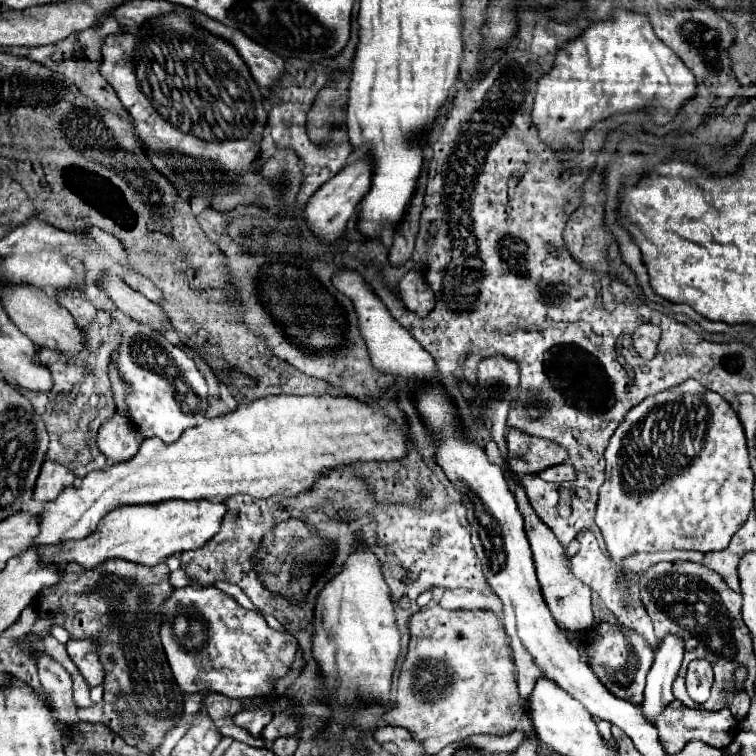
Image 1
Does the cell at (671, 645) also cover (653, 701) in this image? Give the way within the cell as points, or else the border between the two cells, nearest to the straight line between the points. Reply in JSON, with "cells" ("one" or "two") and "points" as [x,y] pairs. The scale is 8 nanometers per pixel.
{"cells":"one","points":[[661,668]]}

